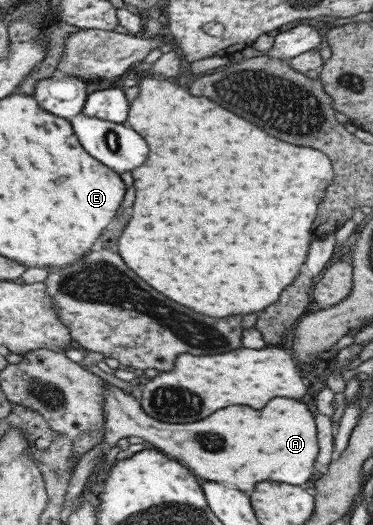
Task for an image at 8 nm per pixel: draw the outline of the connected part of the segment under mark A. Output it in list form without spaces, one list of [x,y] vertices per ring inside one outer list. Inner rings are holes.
[[[105,382],[105,403],[103,404],[104,414],[104,435],[103,440],[96,446],[88,450],[84,457],[80,458],[68,479],[66,495],[62,508],[70,507],[72,499],[83,489],[84,481],[95,469],[101,455],[105,454],[110,447],[116,445],[118,439],[122,437],[140,437],[146,446],[154,447],[167,457],[179,462],[186,467],[198,480],[214,481],[214,483],[228,483],[228,486],[247,494],[254,489],[256,483],[260,481],[282,481],[294,486],[303,486],[314,473],[313,465],[317,458],[318,445],[315,429],[315,418],[310,415],[304,403],[298,403],[294,399],[272,399],[266,403],[264,409],[254,411],[250,407],[226,407],[220,411],[214,411],[214,415],[208,415],[206,419],[200,419],[196,423],[171,424],[158,421],[141,411],[138,398],[134,395],[127,395],[120,389]],[[208,439],[218,441],[220,445],[214,449],[206,449],[204,441],[210,443]]]

